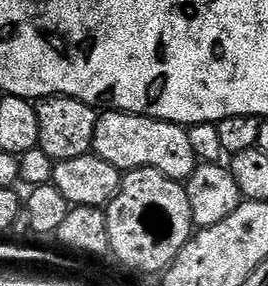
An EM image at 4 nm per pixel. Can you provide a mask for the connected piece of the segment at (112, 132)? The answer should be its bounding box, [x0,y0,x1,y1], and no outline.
[92,109,198,182]

